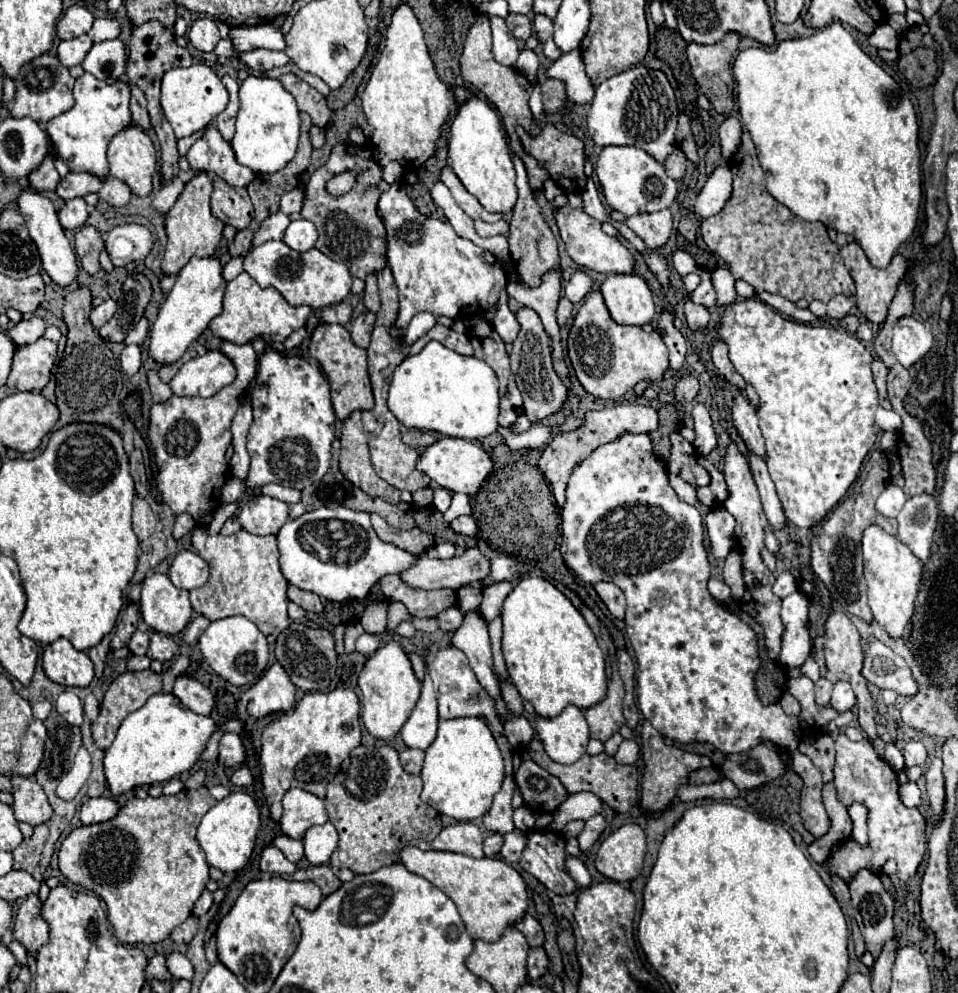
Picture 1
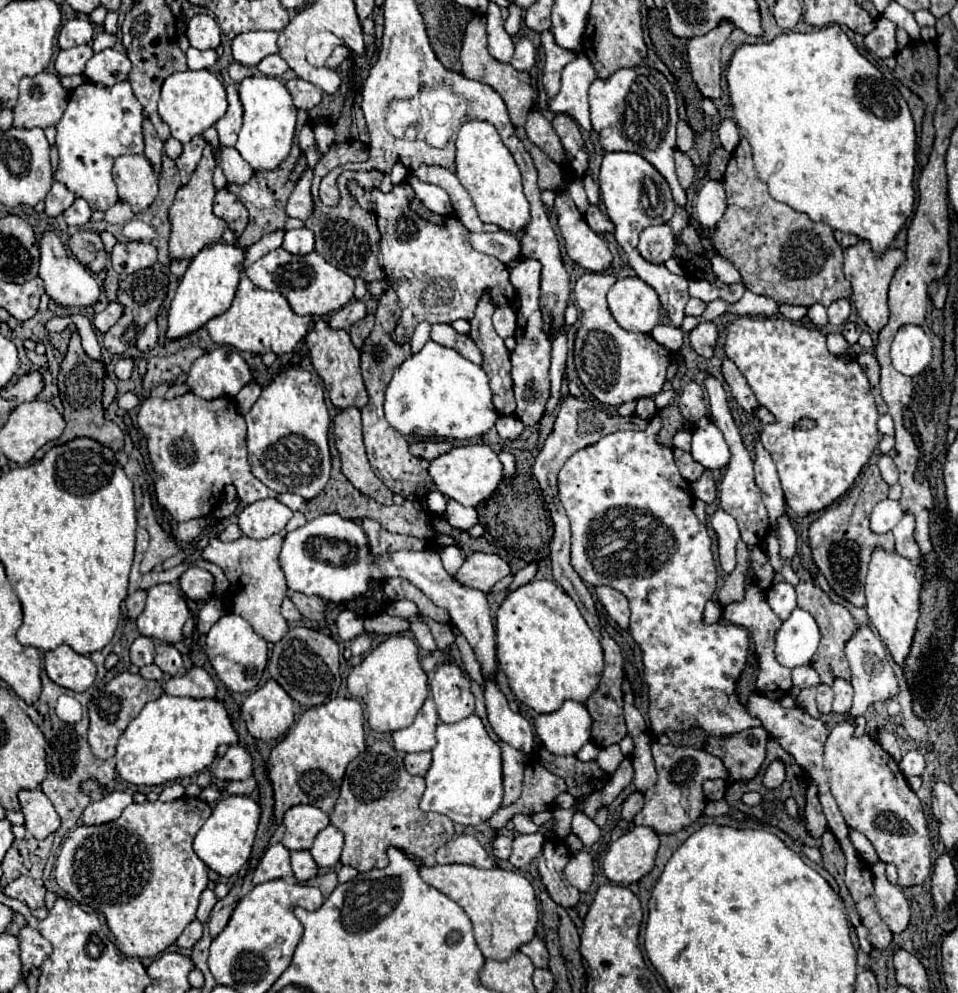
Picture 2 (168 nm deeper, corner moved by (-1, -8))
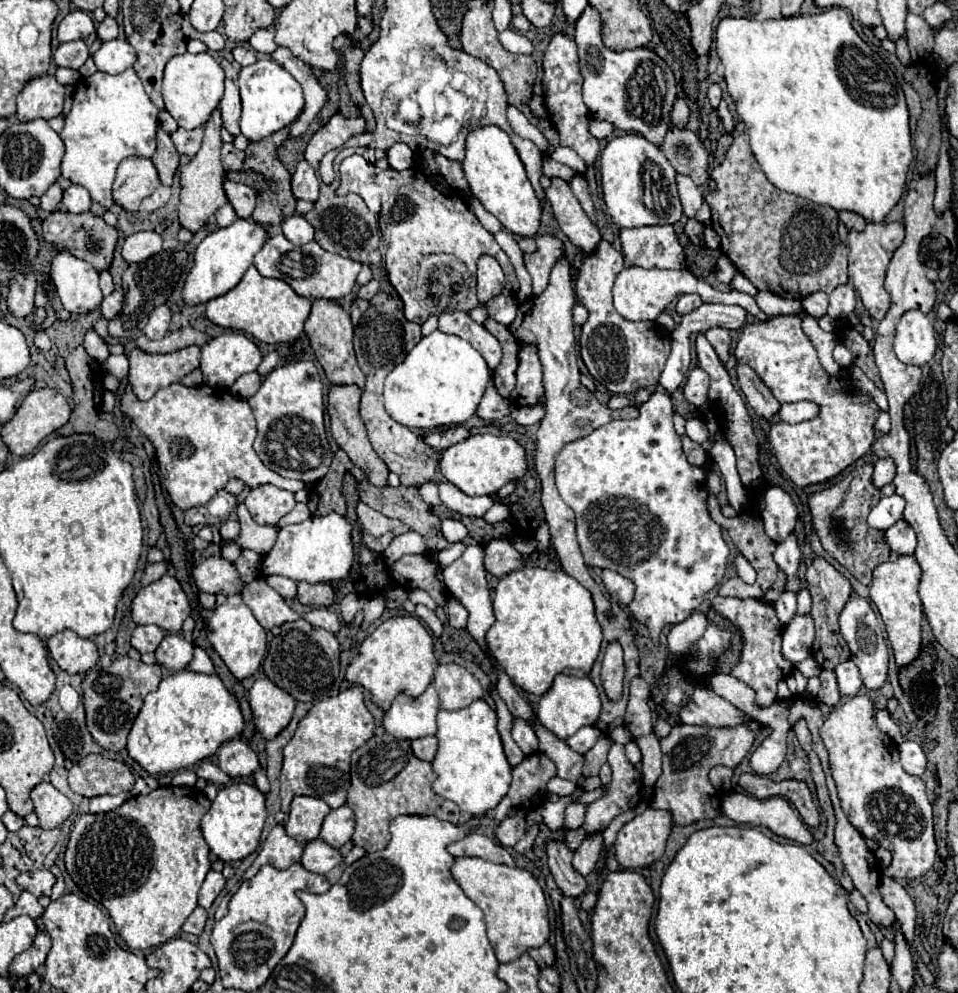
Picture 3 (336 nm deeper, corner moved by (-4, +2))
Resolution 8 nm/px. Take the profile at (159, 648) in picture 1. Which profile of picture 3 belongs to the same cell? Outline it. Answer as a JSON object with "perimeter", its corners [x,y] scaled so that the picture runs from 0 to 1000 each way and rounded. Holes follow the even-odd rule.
{"perimeter":[[[175,637],[163,654],[163,666],[177,676],[190,676],[200,666],[200,656],[203,656],[200,648],[196,648],[188,639]]]}

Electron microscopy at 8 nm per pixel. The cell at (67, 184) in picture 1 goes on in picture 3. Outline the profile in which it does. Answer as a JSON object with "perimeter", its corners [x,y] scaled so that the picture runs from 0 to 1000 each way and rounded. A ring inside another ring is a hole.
{"perimeter":[[[56,184],[44,198],[42,198],[42,210],[44,212],[48,212],[48,215],[54,215],[54,212],[58,212],[58,208],[61,208],[61,204],[65,202],[65,188],[61,186],[61,184]]]}

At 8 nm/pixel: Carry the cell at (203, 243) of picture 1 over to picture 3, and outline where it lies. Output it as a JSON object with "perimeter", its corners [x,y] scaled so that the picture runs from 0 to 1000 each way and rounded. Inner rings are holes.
{"perimeter":[[[221,112],[217,124],[213,126],[213,142],[209,152],[203,156],[203,160],[198,164],[194,164],[192,168],[188,168],[188,208],[186,208],[186,219],[188,219],[188,227],[198,231],[200,235],[205,235],[219,217],[225,215],[228,208],[232,208],[238,200],[232,188],[234,182],[234,170],[230,164],[230,148],[232,148],[232,138],[230,138],[230,130],[232,130],[232,118],[230,112]]]}

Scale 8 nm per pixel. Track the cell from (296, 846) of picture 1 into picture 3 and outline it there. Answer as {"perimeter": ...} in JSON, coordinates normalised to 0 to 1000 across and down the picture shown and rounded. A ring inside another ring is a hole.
{"perimeter":[[[328,845],[317,853],[317,861],[315,861],[315,871],[326,877],[326,879],[342,879],[344,875],[357,871],[357,859],[353,855],[349,855],[347,851],[338,849],[336,845]]]}

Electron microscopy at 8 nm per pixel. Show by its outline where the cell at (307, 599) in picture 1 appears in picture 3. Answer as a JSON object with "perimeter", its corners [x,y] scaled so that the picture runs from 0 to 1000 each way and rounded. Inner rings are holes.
{"perimeter":[[[311,587],[311,605],[324,611],[344,611],[349,607],[349,593],[344,587]]]}

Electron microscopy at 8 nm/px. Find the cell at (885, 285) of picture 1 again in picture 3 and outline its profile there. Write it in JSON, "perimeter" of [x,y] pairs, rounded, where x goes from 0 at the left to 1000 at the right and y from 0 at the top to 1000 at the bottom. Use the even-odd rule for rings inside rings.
{"perimeter":[[[906,225],[902,233],[887,233],[885,235],[885,277],[887,283],[891,287],[891,291],[896,293],[904,313],[919,323],[925,313],[929,311],[929,297],[923,291],[923,277],[925,277],[925,269],[929,265],[931,255],[939,249],[939,245],[944,243],[944,227],[942,225]]]}

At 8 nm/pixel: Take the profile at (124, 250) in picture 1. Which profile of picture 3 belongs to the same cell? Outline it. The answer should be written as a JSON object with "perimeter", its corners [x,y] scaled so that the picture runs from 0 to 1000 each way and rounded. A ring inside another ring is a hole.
{"perimeter":[[[146,233],[132,239],[127,249],[127,259],[134,265],[146,265],[167,253],[169,253],[169,239],[161,233]]]}

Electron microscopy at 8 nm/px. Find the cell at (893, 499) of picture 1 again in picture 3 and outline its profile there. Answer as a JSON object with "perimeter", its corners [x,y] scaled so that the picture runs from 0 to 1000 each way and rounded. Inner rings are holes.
{"perimeter":[[[939,498],[921,501],[916,509],[908,515],[906,529],[914,535],[925,535],[942,521],[942,515],[944,515],[944,503]]]}

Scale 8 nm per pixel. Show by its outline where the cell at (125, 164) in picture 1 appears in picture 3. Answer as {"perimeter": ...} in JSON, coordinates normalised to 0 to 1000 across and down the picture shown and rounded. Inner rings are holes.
{"perimeter":[[[134,158],[123,166],[123,176],[119,180],[117,198],[119,204],[129,212],[144,212],[148,200],[157,198],[167,186],[165,172],[157,160]]]}

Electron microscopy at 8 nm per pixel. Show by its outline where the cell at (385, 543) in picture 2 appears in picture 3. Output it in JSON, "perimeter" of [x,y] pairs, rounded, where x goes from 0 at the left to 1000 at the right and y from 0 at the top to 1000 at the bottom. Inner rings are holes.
{"perimeter":[[[378,505],[372,511],[372,519],[374,519],[374,527],[378,531],[380,549],[392,557],[399,557],[413,539],[428,535],[420,525],[407,523],[399,517],[390,515],[388,511],[384,511]]]}

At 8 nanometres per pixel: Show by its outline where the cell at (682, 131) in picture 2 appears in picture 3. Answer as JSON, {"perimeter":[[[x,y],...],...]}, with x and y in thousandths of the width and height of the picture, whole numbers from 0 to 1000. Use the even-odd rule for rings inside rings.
{"perimeter":[[[706,100],[704,108],[701,108],[701,126],[704,128],[716,128],[718,124],[718,106],[714,104],[714,100]]]}

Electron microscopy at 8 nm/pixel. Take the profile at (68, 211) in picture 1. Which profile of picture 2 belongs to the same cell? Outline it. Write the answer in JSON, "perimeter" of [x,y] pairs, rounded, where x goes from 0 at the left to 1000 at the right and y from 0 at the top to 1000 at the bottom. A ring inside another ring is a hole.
{"perimeter":[[[78,200],[78,204],[66,215],[66,221],[72,229],[87,229],[95,221],[95,208],[89,200]]]}

